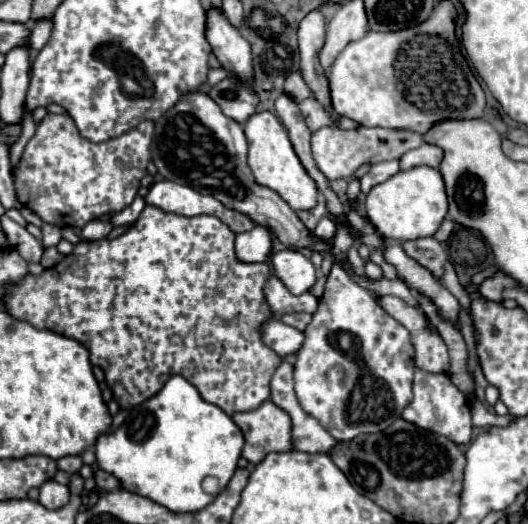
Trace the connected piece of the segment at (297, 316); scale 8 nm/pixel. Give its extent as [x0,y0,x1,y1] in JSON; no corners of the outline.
[281,313,311,331]

